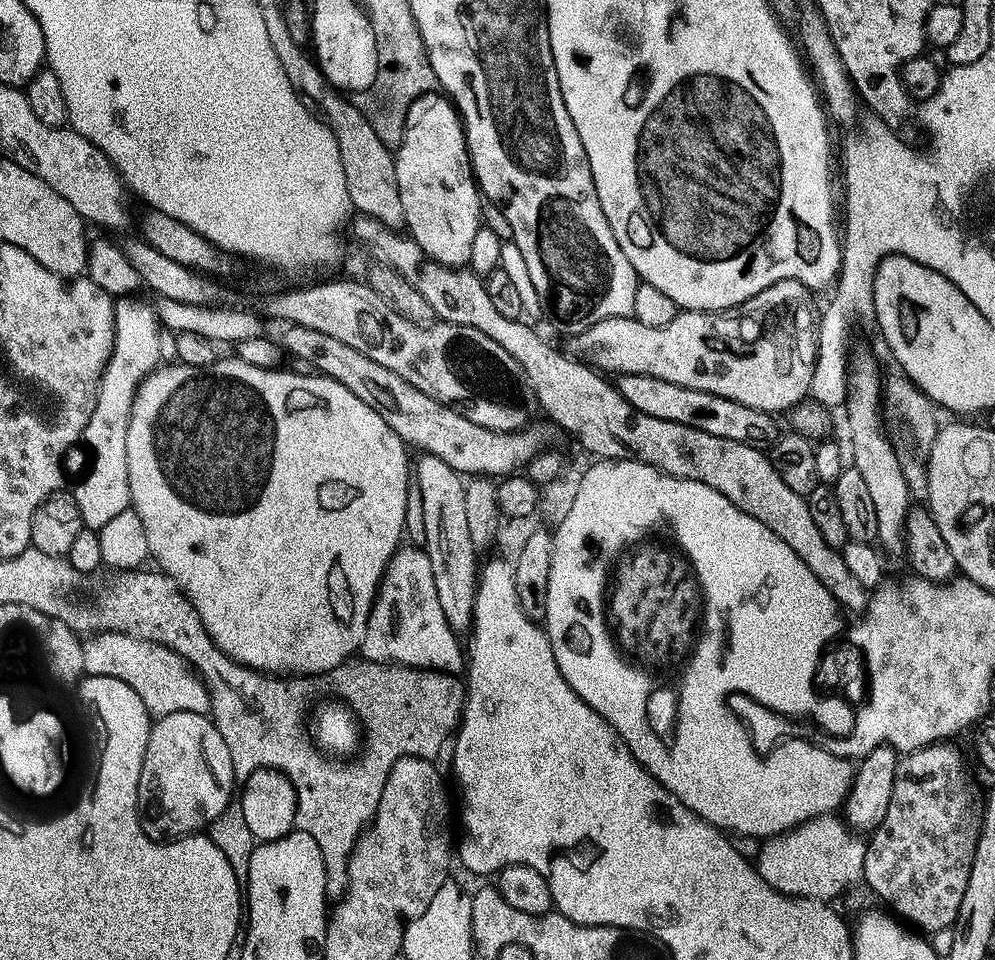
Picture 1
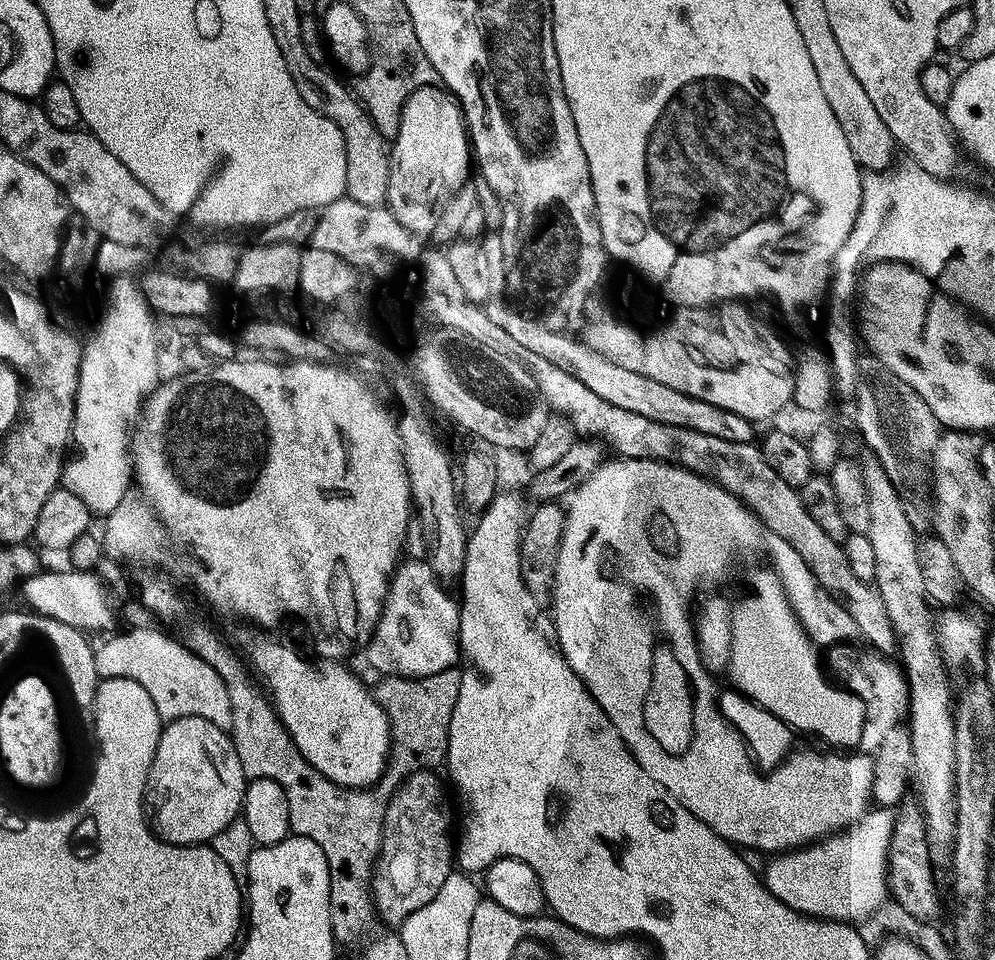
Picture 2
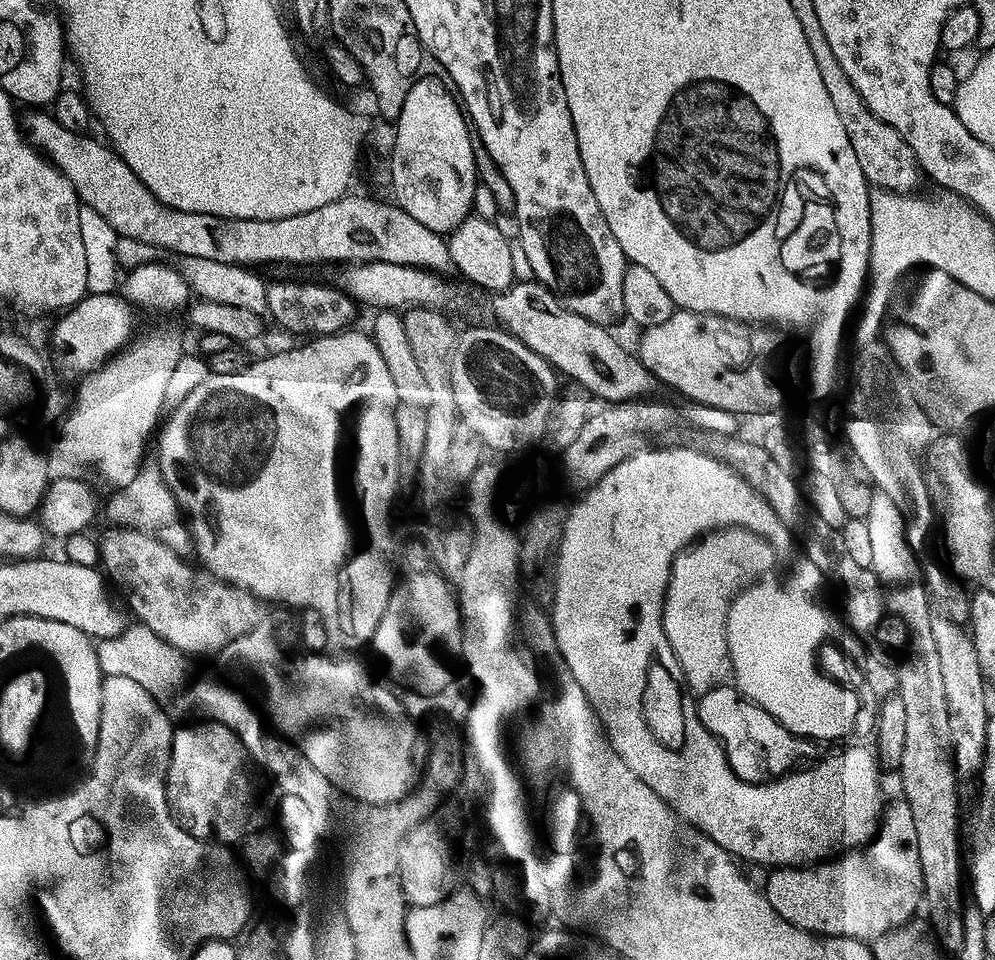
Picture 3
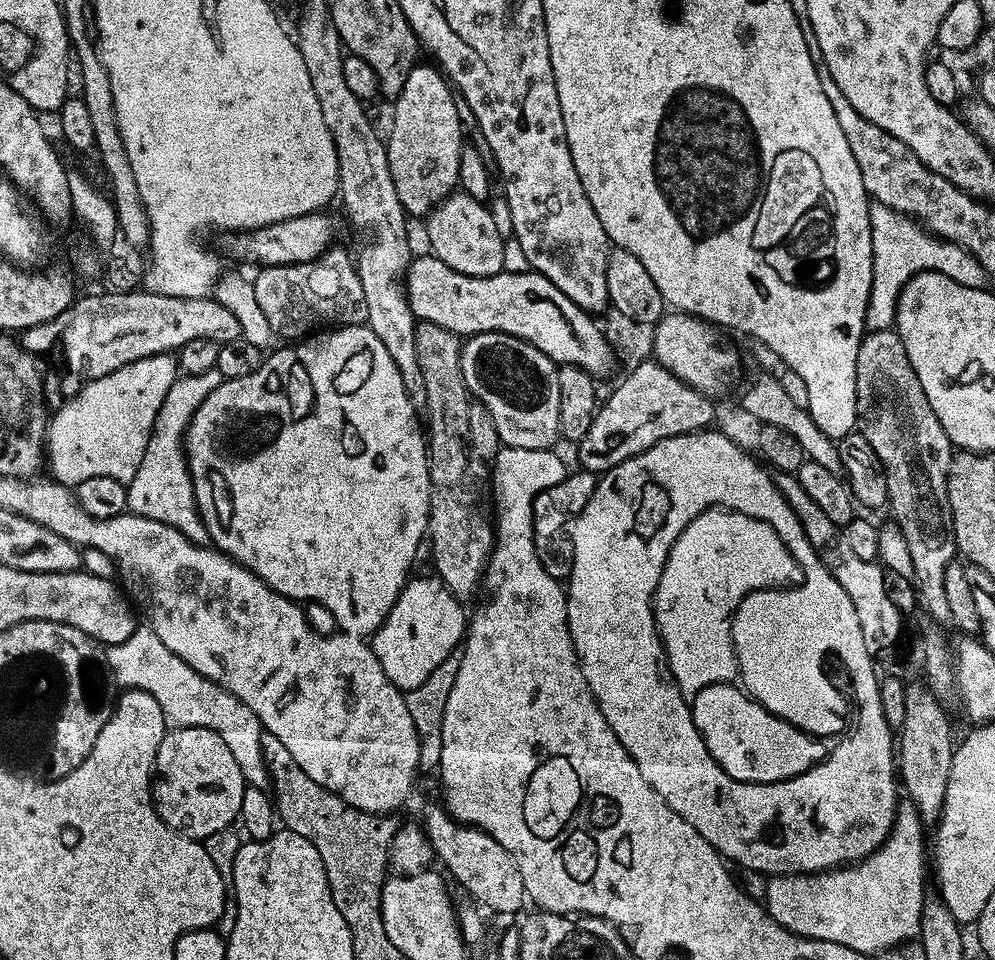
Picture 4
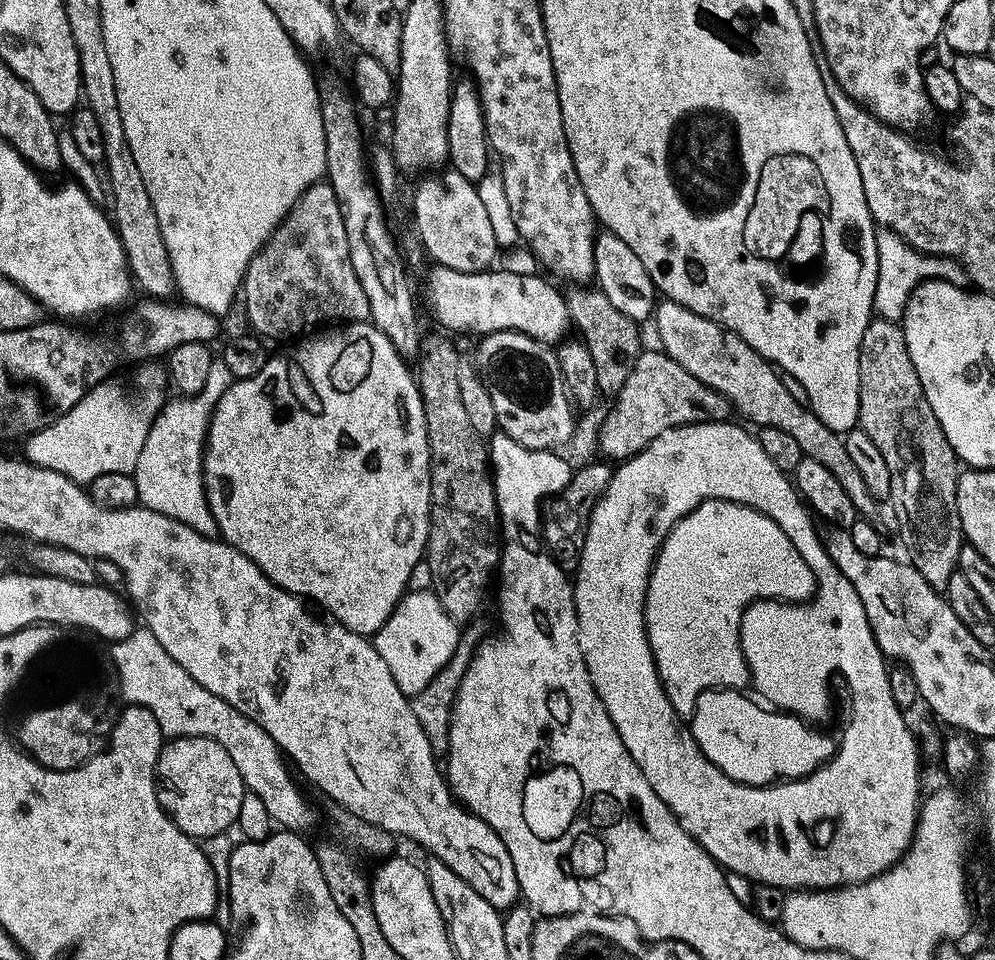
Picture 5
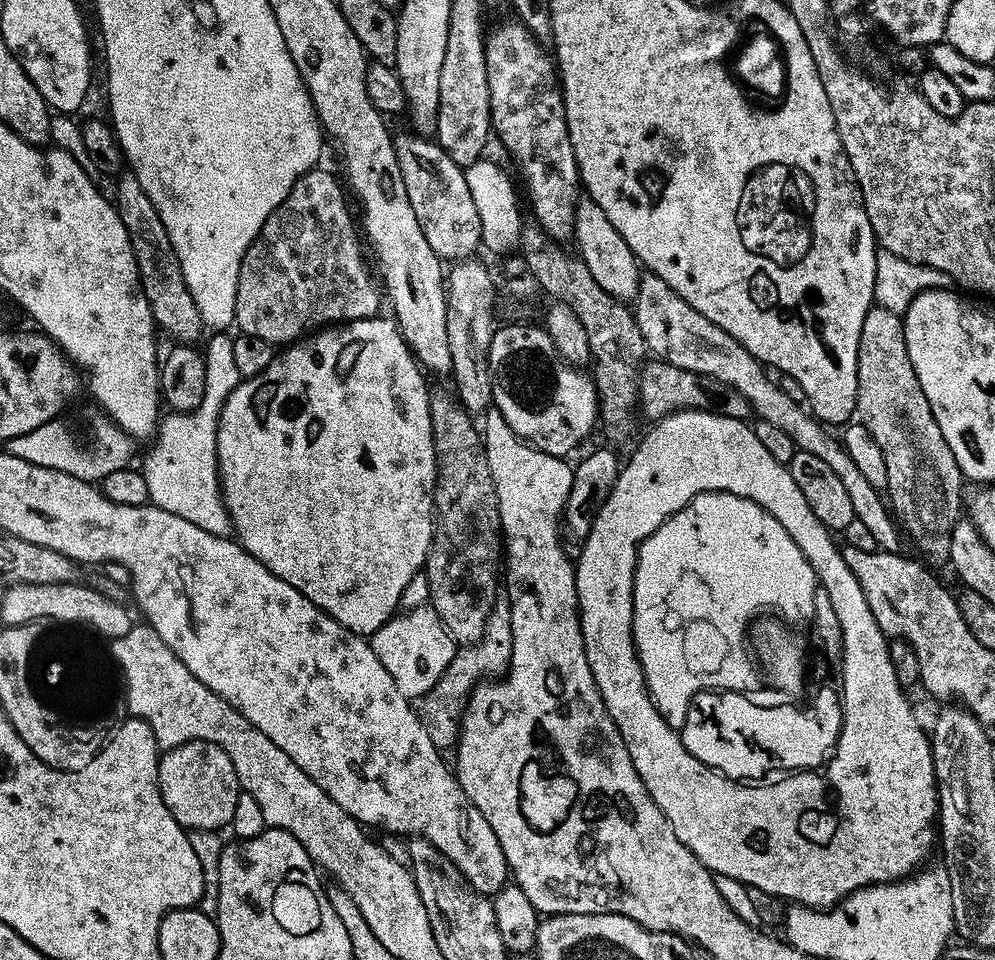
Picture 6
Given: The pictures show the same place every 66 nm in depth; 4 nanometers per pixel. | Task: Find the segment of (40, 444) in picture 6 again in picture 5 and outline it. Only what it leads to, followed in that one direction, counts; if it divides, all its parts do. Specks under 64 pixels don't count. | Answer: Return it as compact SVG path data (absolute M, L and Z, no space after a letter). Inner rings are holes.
M144 362L140 368L140 377L136 380L136 404L124 397L120 388L111 382L89 387L84 397L69 412L61 412L52 425L47 425L49 436L44 440L44 453L40 456L39 435L27 437L24 444L23 459L30 464L41 464L62 472L81 486L91 485L98 474L131 473L138 466L138 454L142 454L142 445L146 434L166 403L164 387L168 388L169 374L159 363Z

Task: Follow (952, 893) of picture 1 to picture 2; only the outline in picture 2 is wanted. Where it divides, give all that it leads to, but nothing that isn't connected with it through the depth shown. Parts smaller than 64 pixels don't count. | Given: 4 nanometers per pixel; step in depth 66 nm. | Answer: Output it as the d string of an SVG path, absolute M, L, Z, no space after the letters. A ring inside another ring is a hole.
M912 806L901 816L897 815L892 826L892 841L888 844L888 890L902 910L908 910L920 920L931 921L940 908L940 900L928 869L928 851L930 845L925 835L924 817L919 807Z

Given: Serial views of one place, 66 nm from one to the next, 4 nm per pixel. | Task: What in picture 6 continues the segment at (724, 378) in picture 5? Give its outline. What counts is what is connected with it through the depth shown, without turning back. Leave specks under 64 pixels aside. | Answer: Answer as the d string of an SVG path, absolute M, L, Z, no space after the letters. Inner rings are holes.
M644 274L640 277L638 294L634 301L634 315L638 330L641 331L642 338L645 339L647 351L655 359L664 360L668 364L678 366L682 370L690 370L694 374L709 376L722 382L728 388L738 390L738 394L742 394L742 398L746 398L746 402L750 402L756 420L765 420L773 426L778 426L783 433L790 436L799 451L815 454L818 458L822 458L822 462L826 462L826 466L830 466L830 470L834 470L834 474L838 474L838 479L842 481L842 486L848 491L850 503L854 506L856 520L862 522L862 526L870 529L870 535L874 538L879 551L901 551L900 536L902 540L902 532L897 521L890 515L889 505L886 503L881 489L870 486L870 482L866 482L866 478L859 472L858 466L854 466L850 454L846 454L843 443L837 437L835 440L828 433L831 431L811 415L804 404L794 402L794 398L782 394L782 390L778 390L778 386L774 386L774 382L770 382L765 365L756 360L754 354L750 354L750 350L746 350L746 346L742 346L734 338L730 338L730 334L726 334L726 330L722 330L722 326L714 326L714 322L710 322L710 318L698 314L698 310L694 310L694 306L690 306L690 302L686 302L681 296L674 294L674 290L670 290L670 286L666 286L666 282L662 282L662 278L651 274Z

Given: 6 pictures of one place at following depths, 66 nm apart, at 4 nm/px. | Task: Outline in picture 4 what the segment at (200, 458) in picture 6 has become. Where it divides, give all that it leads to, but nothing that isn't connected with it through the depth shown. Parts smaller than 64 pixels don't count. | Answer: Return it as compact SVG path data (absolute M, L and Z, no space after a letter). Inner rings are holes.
M219 372L200 373L197 376L181 375L170 386L162 410L152 427L150 438L146 442L146 454L142 454L142 463L138 474L126 485L126 508L133 516L150 518L178 530L192 544L201 546L209 543L208 531L200 517L200 511L194 498L192 476L188 472L188 457L184 450L184 435L188 433L188 423L192 415L202 406L202 402L221 382Z

